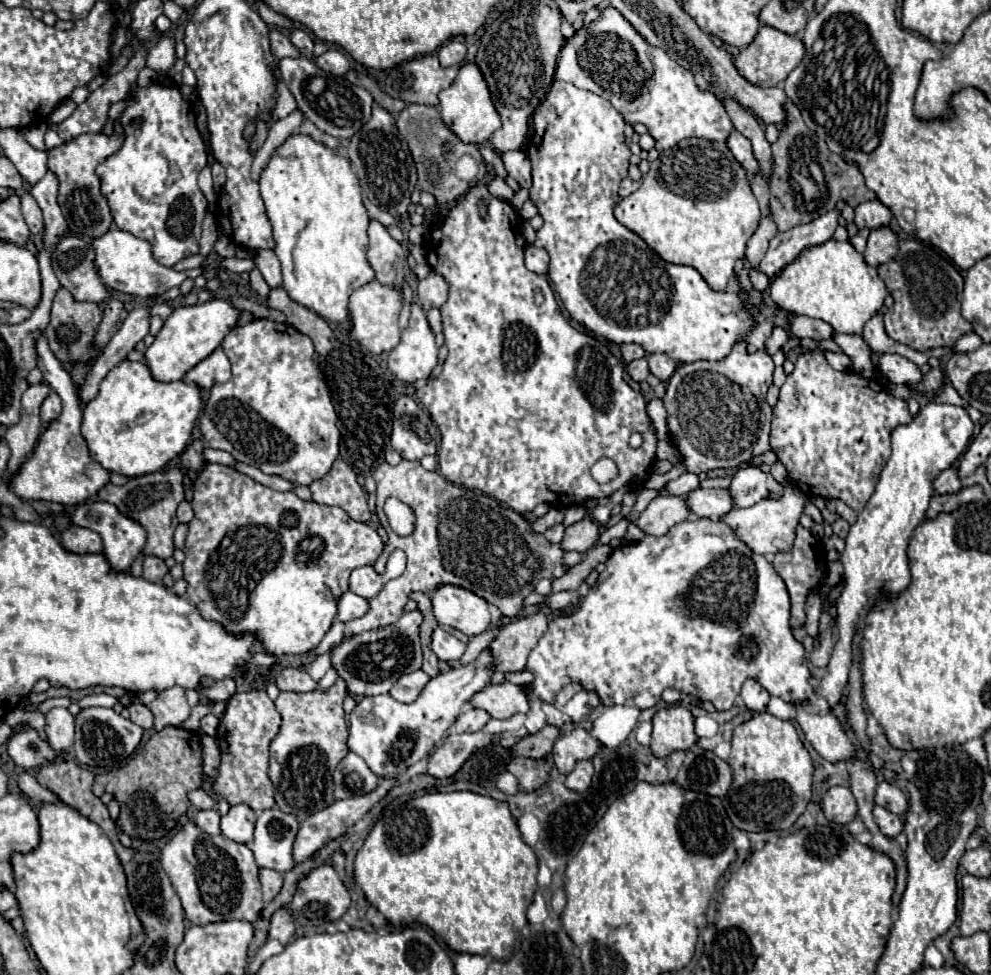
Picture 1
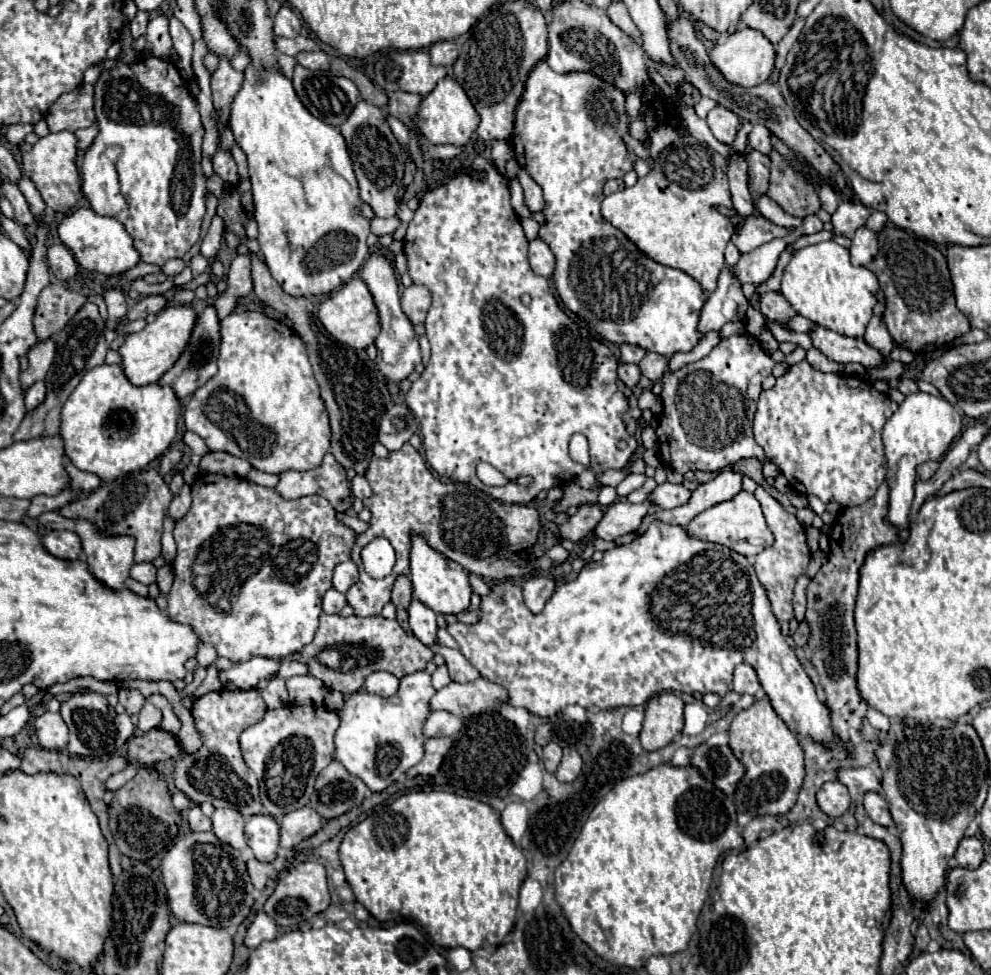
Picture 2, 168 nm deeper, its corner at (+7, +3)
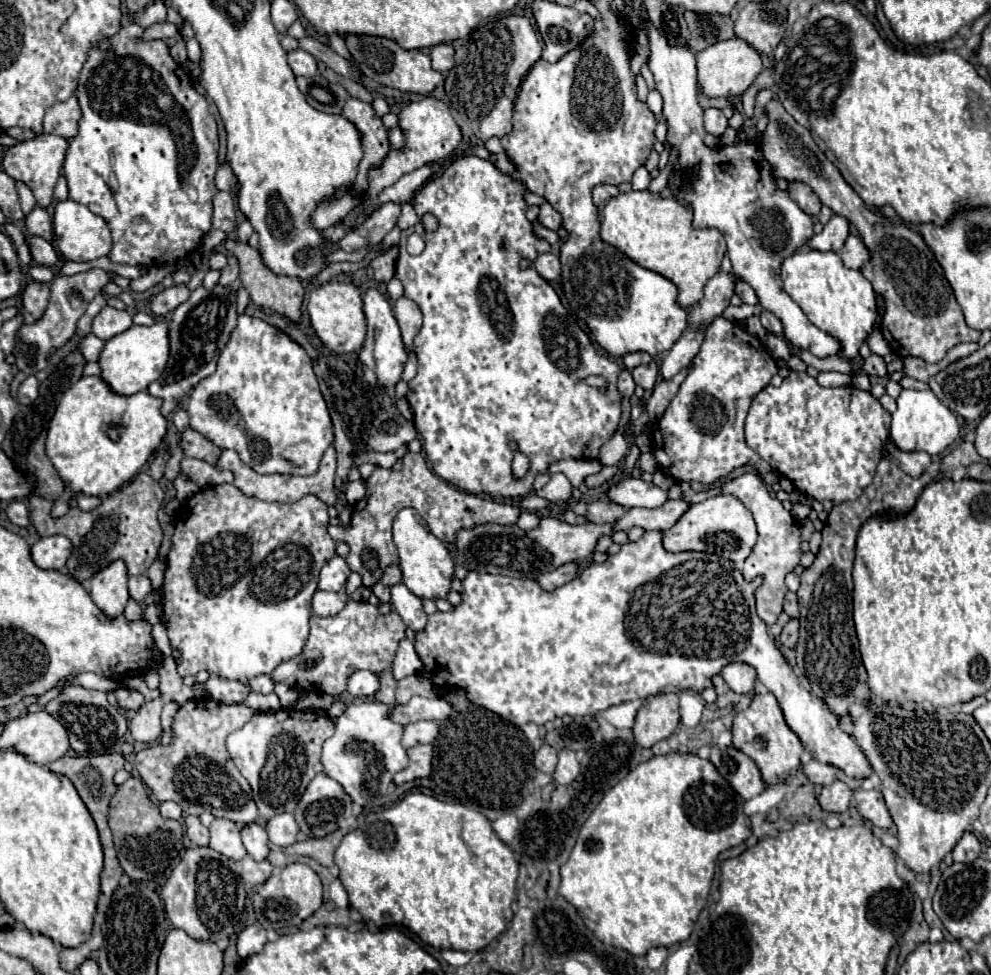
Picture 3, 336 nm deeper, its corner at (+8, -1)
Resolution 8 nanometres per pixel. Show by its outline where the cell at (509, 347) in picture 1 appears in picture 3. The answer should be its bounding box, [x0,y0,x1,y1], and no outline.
[395,155,621,499]

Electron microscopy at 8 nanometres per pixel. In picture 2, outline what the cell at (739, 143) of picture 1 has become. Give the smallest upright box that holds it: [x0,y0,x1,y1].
[706,105,738,143]

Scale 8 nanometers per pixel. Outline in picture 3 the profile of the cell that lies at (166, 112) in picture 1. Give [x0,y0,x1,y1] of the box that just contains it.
[63,23,219,267]

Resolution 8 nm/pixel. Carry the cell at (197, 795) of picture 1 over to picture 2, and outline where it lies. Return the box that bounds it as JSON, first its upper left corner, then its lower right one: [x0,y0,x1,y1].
[172,791,192,813]

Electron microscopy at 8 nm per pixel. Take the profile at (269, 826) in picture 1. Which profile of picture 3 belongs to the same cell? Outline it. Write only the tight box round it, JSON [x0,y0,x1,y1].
[241,823,269,861]

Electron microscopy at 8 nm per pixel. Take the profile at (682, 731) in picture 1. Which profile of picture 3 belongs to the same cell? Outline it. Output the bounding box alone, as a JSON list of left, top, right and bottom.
[635,693,679,747]

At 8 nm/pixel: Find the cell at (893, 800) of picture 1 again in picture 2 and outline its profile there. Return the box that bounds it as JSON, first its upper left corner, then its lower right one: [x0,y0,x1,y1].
[838,767,880,799]

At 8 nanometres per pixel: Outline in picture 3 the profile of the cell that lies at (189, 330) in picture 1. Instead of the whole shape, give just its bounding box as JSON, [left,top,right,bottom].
[101,321,169,395]

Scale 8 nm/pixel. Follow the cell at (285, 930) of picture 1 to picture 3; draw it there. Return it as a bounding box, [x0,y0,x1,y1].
[237,923,267,959]

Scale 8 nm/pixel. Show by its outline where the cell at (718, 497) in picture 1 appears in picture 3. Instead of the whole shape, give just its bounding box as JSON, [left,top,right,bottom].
[609,477,669,509]

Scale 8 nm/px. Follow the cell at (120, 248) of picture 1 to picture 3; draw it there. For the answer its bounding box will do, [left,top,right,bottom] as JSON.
[53,199,111,261]

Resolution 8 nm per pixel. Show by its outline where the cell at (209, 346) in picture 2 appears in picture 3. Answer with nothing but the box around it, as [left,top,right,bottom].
[147,285,237,415]

